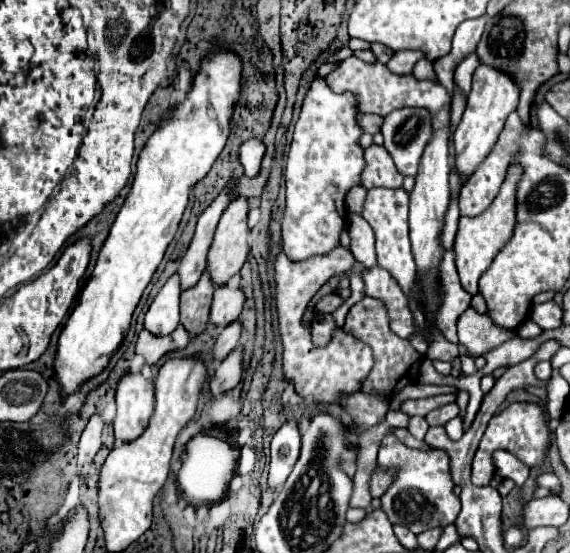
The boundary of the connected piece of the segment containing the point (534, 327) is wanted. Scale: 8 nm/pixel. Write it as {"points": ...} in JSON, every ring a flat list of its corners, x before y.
{"points":[[526,320,526,322,518,328,518,334,520,334,520,338,524,338,524,340,538,338,542,332,544,332,544,330,542,330,542,328,538,328,538,324,536,324,536,322,532,322,532,320]]}

